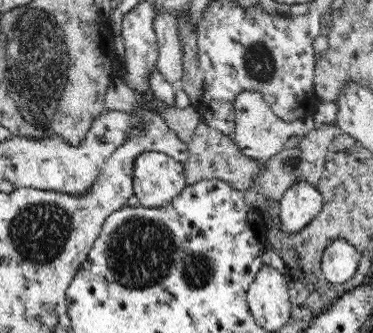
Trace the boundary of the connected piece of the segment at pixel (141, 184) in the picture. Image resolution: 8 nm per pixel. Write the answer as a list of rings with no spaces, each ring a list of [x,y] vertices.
[[[142,151],[135,159],[133,167],[134,199],[138,205],[155,209],[169,204],[184,189],[186,176],[185,166],[177,159],[159,151]]]

